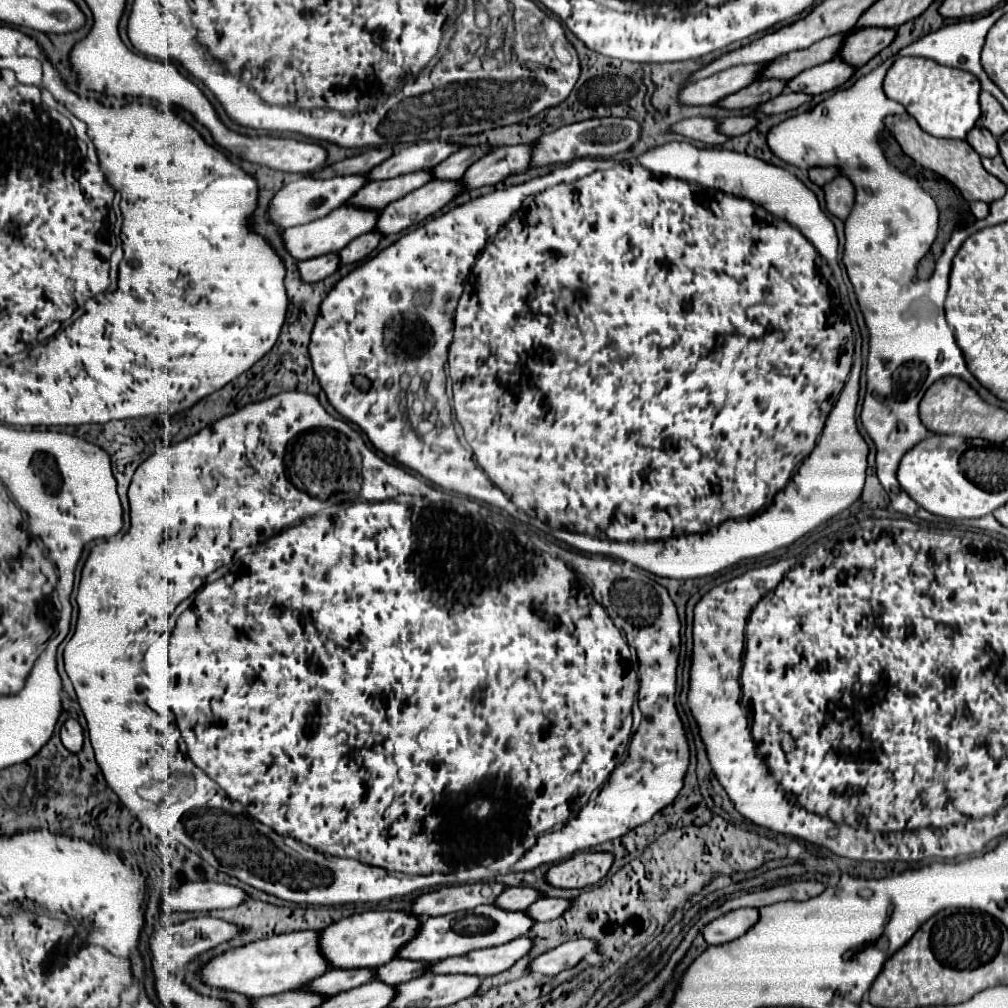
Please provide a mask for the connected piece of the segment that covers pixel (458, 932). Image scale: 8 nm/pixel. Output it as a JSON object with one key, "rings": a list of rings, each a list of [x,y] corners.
{"rings":[[[479,905],[469,911],[459,911],[435,919],[421,919],[419,931],[415,937],[405,943],[397,951],[397,959],[409,959],[419,963],[435,963],[437,959],[453,957],[453,955],[465,955],[467,951],[483,949],[483,947],[495,947],[499,943],[507,943],[519,935],[525,935],[531,929],[531,919],[523,911],[503,911],[493,905]]]}

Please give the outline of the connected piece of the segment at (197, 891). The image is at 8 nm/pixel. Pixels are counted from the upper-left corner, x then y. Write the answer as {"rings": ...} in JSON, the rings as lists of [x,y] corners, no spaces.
{"rings":[[[183,883],[177,889],[167,887],[161,899],[161,909],[165,913],[199,913],[213,909],[227,909],[243,903],[247,895],[239,887],[231,887],[225,883]]]}

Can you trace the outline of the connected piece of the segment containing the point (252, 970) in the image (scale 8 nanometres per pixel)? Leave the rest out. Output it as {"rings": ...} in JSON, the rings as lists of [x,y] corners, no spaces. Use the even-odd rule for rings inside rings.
{"rings":[[[295,931],[283,933],[267,939],[259,939],[247,943],[243,947],[229,949],[219,953],[211,961],[199,967],[199,979],[215,989],[225,989],[233,993],[241,993],[245,997],[263,997],[277,995],[291,989],[299,989],[311,979],[323,975],[329,965],[323,963],[319,949],[319,933],[317,931]]]}

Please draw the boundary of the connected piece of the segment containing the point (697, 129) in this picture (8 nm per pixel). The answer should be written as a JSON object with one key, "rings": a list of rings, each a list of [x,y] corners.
{"rings":[[[691,117],[675,123],[669,131],[679,133],[691,141],[699,141],[707,147],[717,147],[727,141],[725,135],[719,135],[717,131],[717,121],[715,119],[705,119],[705,117]]]}

